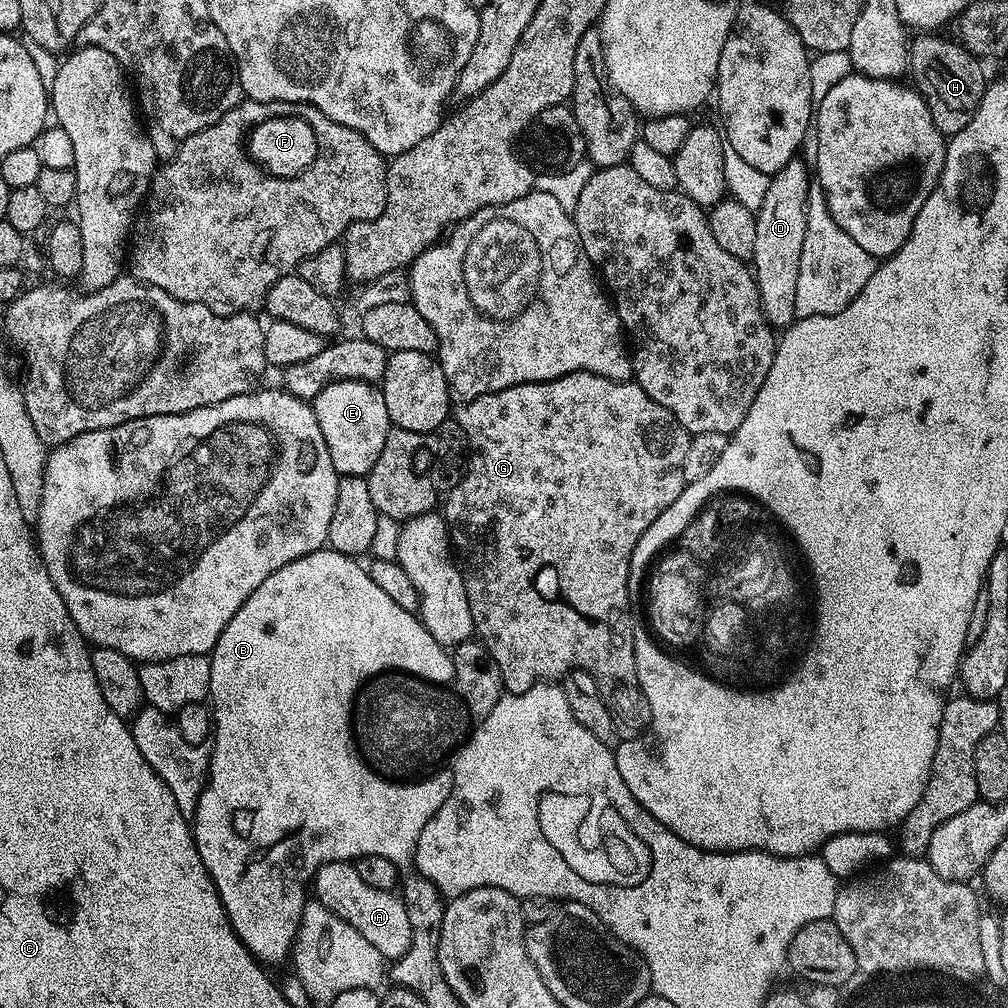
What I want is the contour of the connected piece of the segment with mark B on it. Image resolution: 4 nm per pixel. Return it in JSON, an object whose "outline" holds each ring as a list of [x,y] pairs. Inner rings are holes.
{"outline":[[[327,546],[306,554],[302,558],[294,558],[282,570],[274,570],[246,602],[242,602],[242,610],[230,618],[226,630],[218,638],[210,653],[210,711],[214,721],[214,735],[210,740],[208,757],[208,779],[202,794],[198,798],[196,815],[191,817],[190,827],[194,841],[194,850],[200,856],[200,867],[205,868],[214,882],[220,895],[222,906],[228,915],[228,921],[238,938],[246,946],[252,957],[265,966],[280,964],[292,954],[292,943],[296,941],[296,931],[300,925],[302,914],[306,911],[304,899],[310,896],[310,885],[316,879],[316,871],[330,862],[343,860],[355,862],[362,856],[378,854],[382,858],[390,858],[397,862],[415,861],[416,843],[426,827],[426,822],[438,814],[442,802],[450,798],[452,774],[448,770],[437,770],[433,776],[419,780],[416,784],[406,786],[390,786],[390,782],[376,780],[376,776],[368,776],[356,760],[348,760],[348,696],[352,696],[352,688],[356,688],[356,680],[360,676],[368,676],[368,672],[376,672],[376,668],[388,668],[388,664],[396,664],[404,672],[414,674],[431,684],[451,685],[454,681],[454,662],[452,653],[443,644],[434,642],[430,630],[420,620],[419,615],[402,610],[390,594],[384,593],[370,578],[367,567],[359,559],[336,552]]]}

